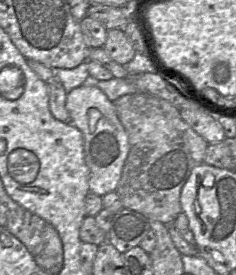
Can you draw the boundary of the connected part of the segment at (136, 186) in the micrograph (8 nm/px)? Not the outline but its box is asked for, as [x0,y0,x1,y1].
[113,93,209,224]

